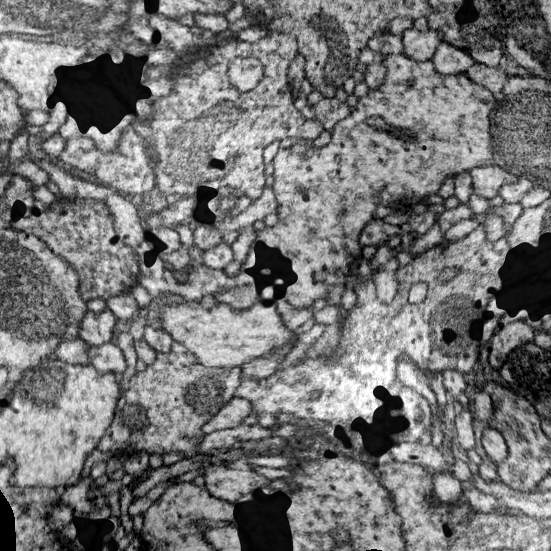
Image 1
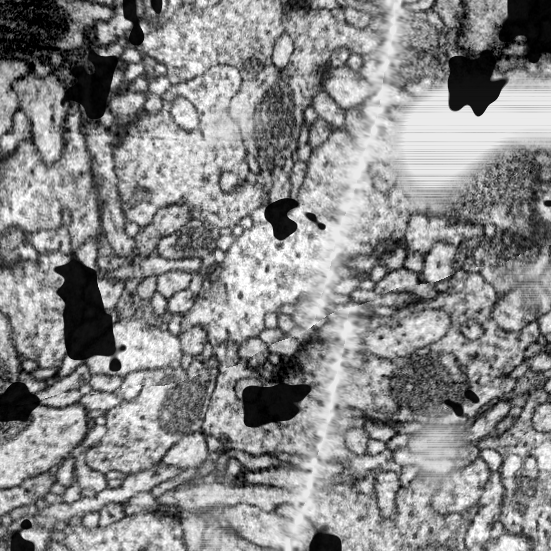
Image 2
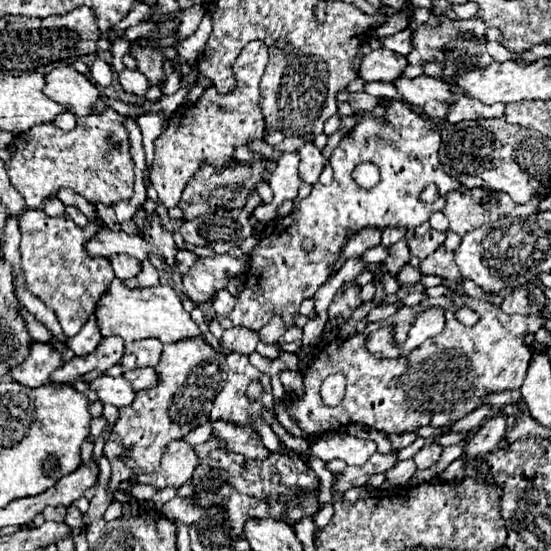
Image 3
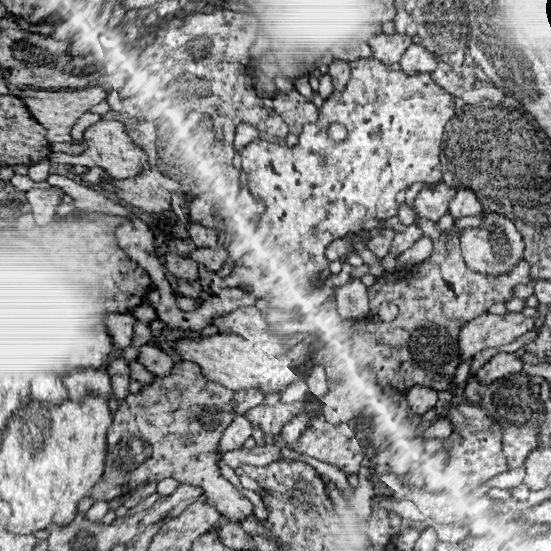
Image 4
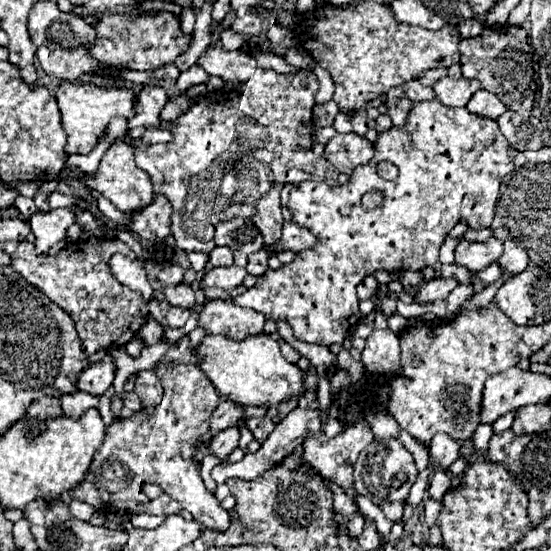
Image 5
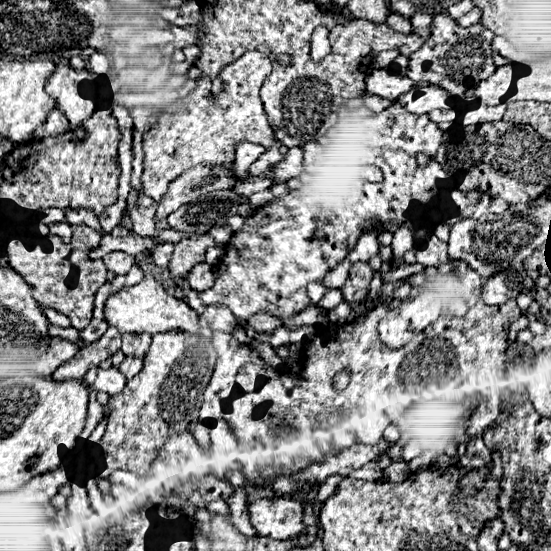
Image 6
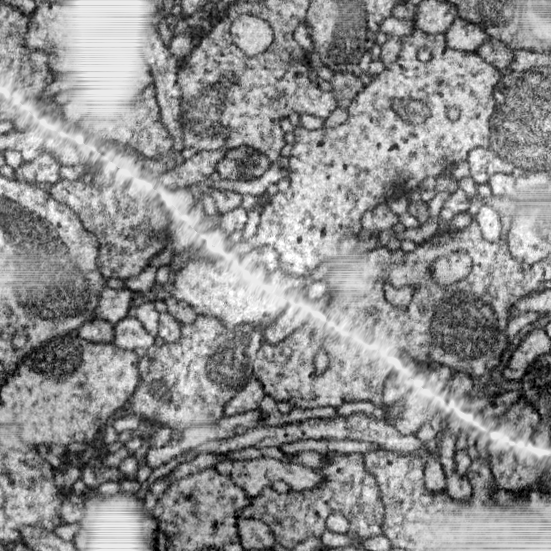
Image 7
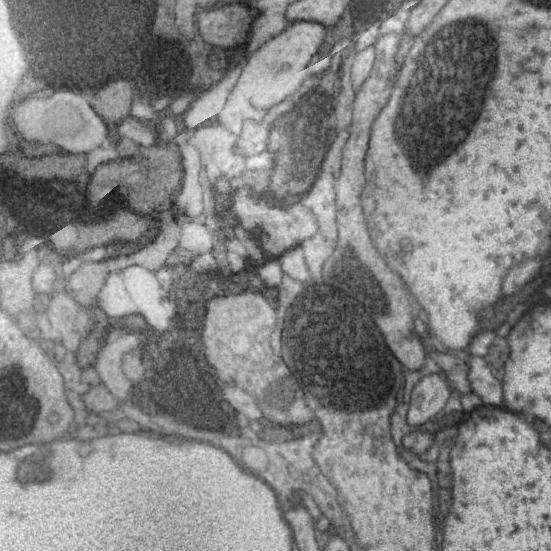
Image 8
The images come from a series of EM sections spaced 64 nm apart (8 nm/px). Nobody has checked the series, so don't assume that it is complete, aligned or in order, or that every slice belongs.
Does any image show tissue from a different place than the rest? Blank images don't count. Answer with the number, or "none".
8

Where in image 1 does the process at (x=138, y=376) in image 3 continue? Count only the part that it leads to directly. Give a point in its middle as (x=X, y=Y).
(x=145, y=352)

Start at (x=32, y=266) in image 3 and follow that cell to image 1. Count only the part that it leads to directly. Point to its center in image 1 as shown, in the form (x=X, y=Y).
(x=80, y=232)

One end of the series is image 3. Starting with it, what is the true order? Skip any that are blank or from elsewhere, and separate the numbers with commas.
3, 6, 2, 7, 1, 4, 5

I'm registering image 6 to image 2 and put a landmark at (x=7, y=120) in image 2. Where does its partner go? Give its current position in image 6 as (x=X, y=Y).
(x=41, y=113)

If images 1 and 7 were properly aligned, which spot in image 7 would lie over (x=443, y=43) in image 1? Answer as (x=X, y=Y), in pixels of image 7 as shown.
(x=464, y=13)

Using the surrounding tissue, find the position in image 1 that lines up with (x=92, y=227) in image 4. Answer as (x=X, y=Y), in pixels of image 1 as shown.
(x=80, y=212)

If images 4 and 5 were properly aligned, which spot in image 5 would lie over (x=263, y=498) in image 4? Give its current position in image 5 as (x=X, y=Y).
(x=248, y=516)

